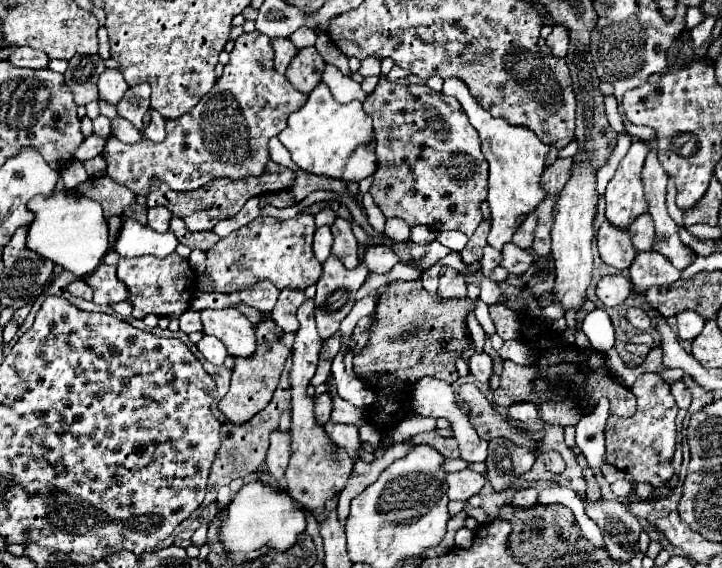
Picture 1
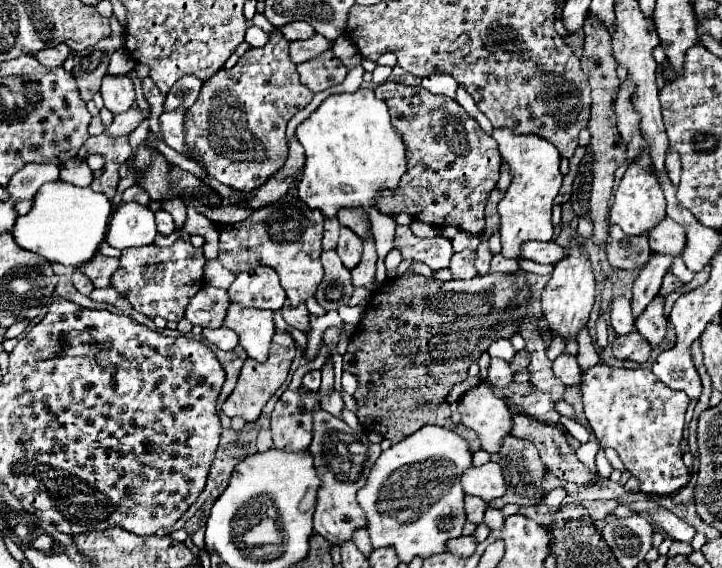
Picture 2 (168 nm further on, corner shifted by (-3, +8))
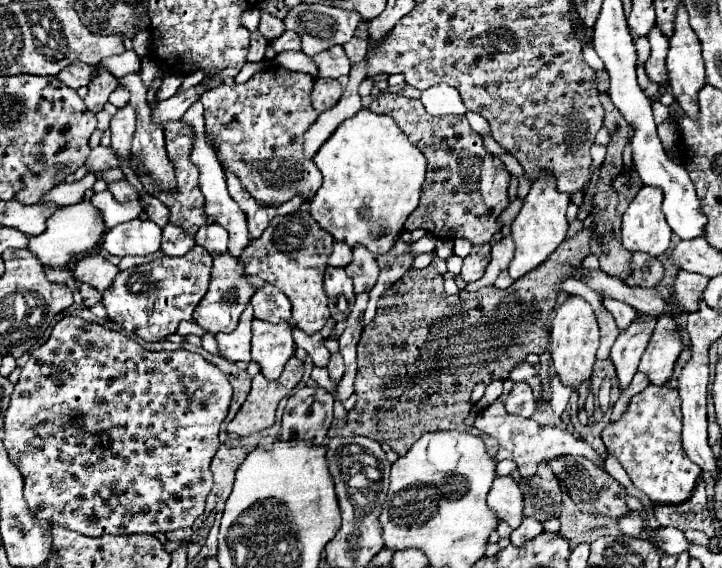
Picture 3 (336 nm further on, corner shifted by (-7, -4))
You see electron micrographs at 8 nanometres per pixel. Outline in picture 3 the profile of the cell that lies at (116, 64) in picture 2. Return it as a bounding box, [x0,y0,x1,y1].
[110,86,130,108]

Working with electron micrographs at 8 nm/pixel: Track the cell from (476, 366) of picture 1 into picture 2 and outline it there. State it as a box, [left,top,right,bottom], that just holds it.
[488,358,514,388]

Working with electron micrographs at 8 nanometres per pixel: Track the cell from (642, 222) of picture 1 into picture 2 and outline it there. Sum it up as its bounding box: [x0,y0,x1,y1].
[648,216,684,256]

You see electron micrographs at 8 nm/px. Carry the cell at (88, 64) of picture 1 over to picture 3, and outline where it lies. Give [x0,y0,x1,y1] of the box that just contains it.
[84,66,118,112]

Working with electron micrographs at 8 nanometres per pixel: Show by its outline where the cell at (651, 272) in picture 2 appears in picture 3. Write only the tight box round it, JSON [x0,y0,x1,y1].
[610,314,656,388]

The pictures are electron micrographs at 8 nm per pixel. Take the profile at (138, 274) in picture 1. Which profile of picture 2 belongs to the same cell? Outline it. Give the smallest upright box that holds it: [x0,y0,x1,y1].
[110,238,206,322]

